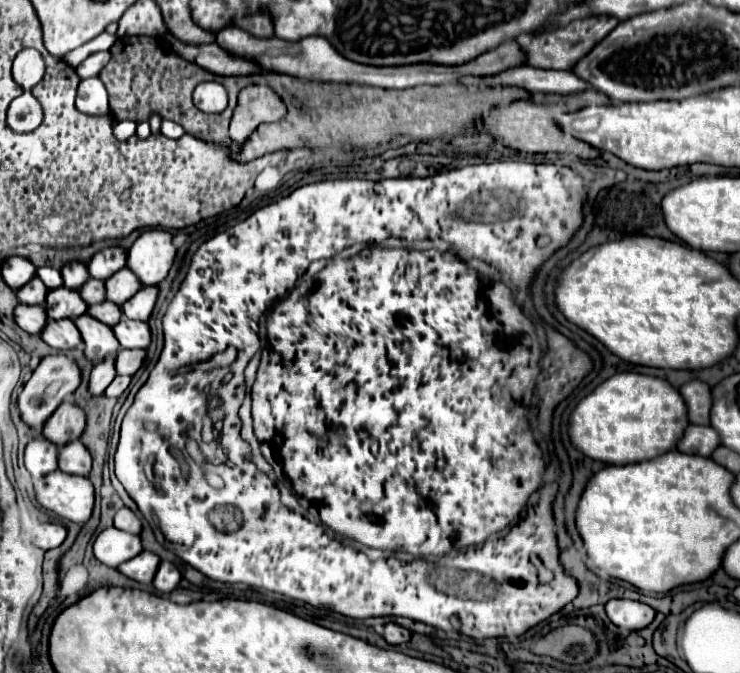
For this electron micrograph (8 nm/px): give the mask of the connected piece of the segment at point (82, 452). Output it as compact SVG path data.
M76 439L60 449L58 465L60 465L60 471L64 471L64 473L88 477L88 473L92 469L92 457L90 457L88 449Z

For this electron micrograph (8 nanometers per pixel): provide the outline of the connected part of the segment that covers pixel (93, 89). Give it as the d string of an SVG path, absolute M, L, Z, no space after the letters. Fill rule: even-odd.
M91 77L79 83L75 105L86 115L110 115L108 93L100 77Z

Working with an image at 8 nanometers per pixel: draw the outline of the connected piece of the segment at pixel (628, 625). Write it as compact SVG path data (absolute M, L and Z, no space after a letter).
M610 599L606 605L608 619L626 631L638 631L652 623L656 611L650 605L644 605L640 601L630 599Z

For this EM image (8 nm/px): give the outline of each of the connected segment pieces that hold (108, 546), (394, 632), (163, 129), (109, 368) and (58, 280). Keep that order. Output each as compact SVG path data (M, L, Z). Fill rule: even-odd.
M116 527L104 529L94 541L96 559L108 567L118 567L120 563L136 557L140 551L140 537L120 531Z
M386 623L382 637L390 645L400 645L400 643L406 643L410 639L410 631L404 629L404 627L400 627L400 625L396 625L396 623Z
M162 121L162 125L160 125L160 133L162 135L166 135L168 139L180 139L186 131L182 129L182 125L178 125L178 123L174 123L174 121Z
M108 357L106 361L94 365L94 369L90 373L90 383L88 383L90 395L92 397L104 395L104 389L112 383L114 377L116 377L116 373L114 373L114 357Z
M40 267L40 269L36 271L36 275L42 279L42 283L44 283L48 289L58 289L58 287L62 287L62 275L60 275L60 271L56 271L56 269L52 269L52 267Z

